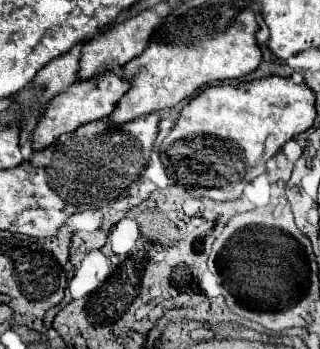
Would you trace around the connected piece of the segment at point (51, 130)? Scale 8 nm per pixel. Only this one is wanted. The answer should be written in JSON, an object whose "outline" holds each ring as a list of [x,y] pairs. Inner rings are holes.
{"outline":[[[104,73],[104,75],[98,75],[94,79],[86,79],[86,81],[76,81],[68,87],[68,91],[56,95],[48,105],[46,105],[46,111],[44,115],[40,117],[38,121],[38,127],[34,129],[34,143],[32,147],[34,149],[42,149],[42,147],[48,147],[52,145],[62,133],[68,133],[68,131],[74,131],[76,127],[80,127],[82,123],[88,123],[88,121],[96,121],[96,119],[104,119],[108,117],[118,99],[122,99],[122,95],[130,89],[130,83],[128,81],[122,81],[116,73]]]}

